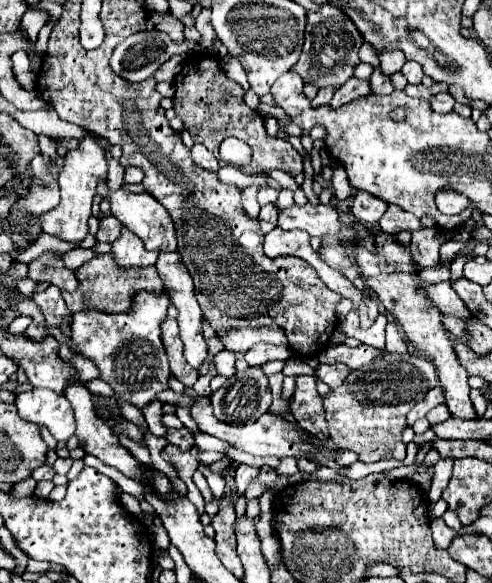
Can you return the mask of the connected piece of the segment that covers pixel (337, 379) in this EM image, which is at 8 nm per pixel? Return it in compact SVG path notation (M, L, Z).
M318 364L314 370L314 374L322 382L326 382L330 388L338 388L348 378L348 372L350 372L350 368L346 364L332 364L332 366L330 364Z

